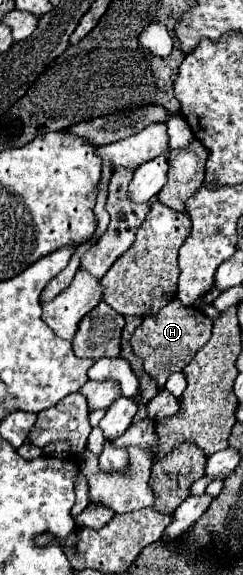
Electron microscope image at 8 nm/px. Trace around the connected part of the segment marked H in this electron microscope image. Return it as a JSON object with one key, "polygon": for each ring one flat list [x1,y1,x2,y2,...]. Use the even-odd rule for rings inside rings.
{"polygon":[[178,298,170,300,156,318,144,318,144,322,134,330,130,344,134,354,144,362,144,370,148,376,164,388,166,380,174,372,182,372,184,366,192,360,192,356,208,342,212,332,212,322,200,312,184,308],[140,338,146,338,146,342,140,342]]}

